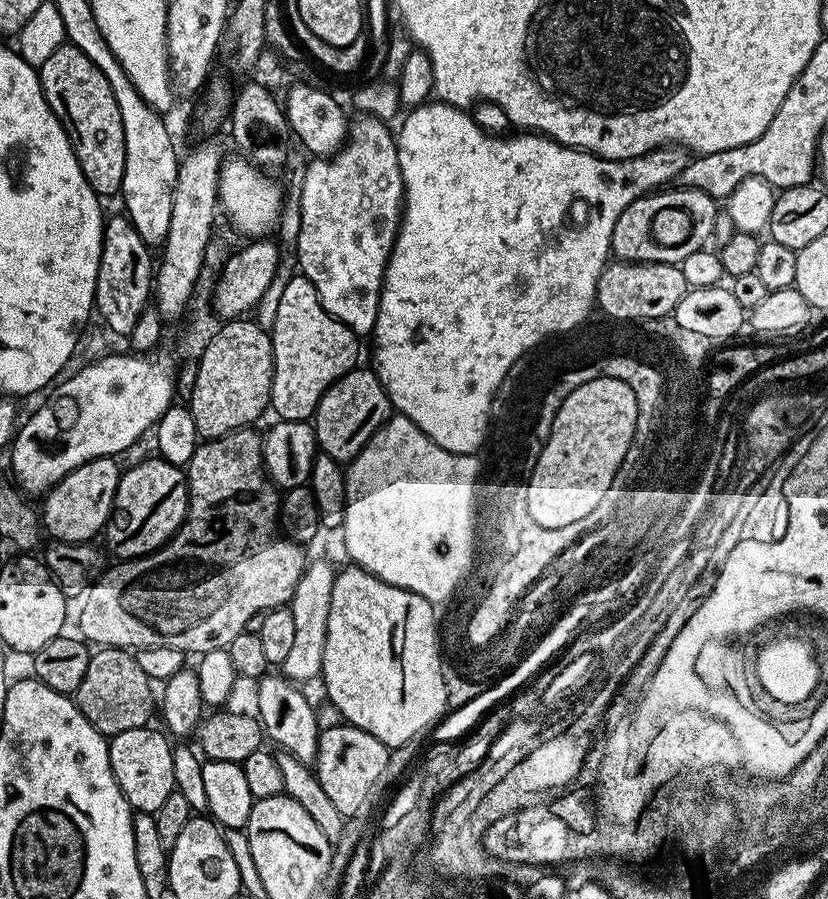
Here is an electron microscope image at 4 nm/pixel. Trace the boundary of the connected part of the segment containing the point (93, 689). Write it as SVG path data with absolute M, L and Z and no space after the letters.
M105 648L92 652L86 670L86 678L74 693L78 710L99 733L106 738L117 736L126 730L147 727L158 708L157 693L152 693L154 682L138 666L135 655L126 648Z

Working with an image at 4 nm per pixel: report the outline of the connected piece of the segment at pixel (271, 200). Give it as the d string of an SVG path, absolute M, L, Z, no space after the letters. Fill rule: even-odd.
M232 154L220 165L218 178L219 207L222 216L232 223L232 228L244 238L268 238L277 231L280 211L283 208L285 189L275 175L256 168L239 154Z

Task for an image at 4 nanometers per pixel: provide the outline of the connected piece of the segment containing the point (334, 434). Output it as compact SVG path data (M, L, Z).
M371 367L352 368L328 387L316 407L314 427L319 451L335 460L351 462L393 412L392 401L375 371Z

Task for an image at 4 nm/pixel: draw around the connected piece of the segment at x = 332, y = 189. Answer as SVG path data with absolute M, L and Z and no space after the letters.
M357 115L348 125L347 139L327 158L307 161L302 185L301 229L296 258L299 271L318 290L318 298L335 320L343 322L357 338L371 333L376 326L384 267L392 253L400 217L404 211L404 179L398 162L396 136L385 121L370 115Z

